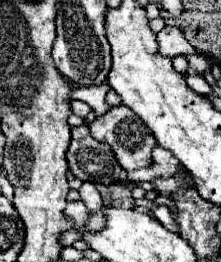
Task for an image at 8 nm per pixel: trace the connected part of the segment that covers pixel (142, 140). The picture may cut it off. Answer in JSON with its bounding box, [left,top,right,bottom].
[89,105,157,171]

